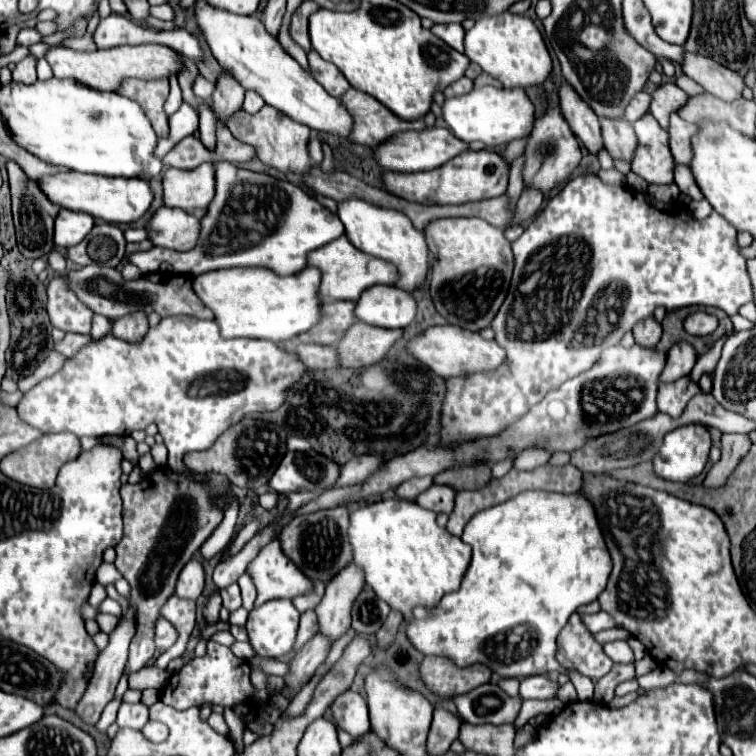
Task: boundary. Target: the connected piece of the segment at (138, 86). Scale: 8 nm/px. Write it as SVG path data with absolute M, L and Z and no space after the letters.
M127 78L125 82L121 82L117 94L135 100L145 110L145 114L149 116L159 138L169 136L167 114L163 110L163 104L169 96L169 80L167 78L155 78L155 80Z

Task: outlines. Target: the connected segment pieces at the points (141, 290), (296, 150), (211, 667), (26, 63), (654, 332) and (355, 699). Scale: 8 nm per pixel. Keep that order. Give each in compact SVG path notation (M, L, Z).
M85 266L85 268L69 272L69 280L79 300L85 302L91 310L95 310L95 314L107 316L109 320L117 320L121 316L129 316L135 312L145 312L147 316L151 312L157 312L161 318L177 316L177 314L205 318L205 320L215 318L213 312L205 308L203 302L197 298L191 276L185 276L185 274L153 272L153 274L143 274L137 280L125 280L115 268Z
M265 106L257 114L249 114L241 108L235 114L225 118L225 126L231 130L231 134L237 140L255 146L257 156L263 164L281 170L293 184L301 184L301 176L311 166L311 160L307 154L307 140L309 140L311 130L305 124L295 122L293 118L289 118L287 114L279 112L273 106Z
M207 642L207 654L203 658L193 658L189 664L185 664L179 672L175 672L167 686L161 690L161 702L185 710L191 706L201 706L201 700L207 700L211 704L219 704L225 708L233 708L235 704L247 704L247 700L253 694L253 686L249 680L249 662L237 658L227 646Z
M23 58L19 62L19 66L13 70L13 80L31 86L33 82L37 82L37 74L35 74L35 58Z
M647 318L633 328L633 336L637 346L655 348L657 342L661 340L661 324L655 322L655 318Z
M347 690L345 694L341 694L331 704L331 710L333 710L333 720L337 722L337 726L343 732L351 734L353 738L361 738L361 736L365 736L371 730L367 704L353 690Z

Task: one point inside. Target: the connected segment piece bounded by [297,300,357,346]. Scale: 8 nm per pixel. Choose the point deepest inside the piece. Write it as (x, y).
(337, 316)

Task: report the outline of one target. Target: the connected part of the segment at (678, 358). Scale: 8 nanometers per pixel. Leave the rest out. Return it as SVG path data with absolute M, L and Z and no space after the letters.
M679 342L675 344L669 352L667 352L667 364L665 364L665 370L659 378L659 384L665 384L665 382L675 382L677 378L683 378L683 376L689 376L693 364L697 360L697 352L687 344L687 342Z

